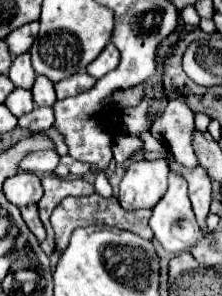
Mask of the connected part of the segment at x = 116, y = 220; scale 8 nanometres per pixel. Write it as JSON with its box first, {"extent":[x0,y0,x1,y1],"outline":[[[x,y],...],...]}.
{"extent":[50,194,154,252],"outline":[[[92,194],[92,196],[80,196],[80,198],[64,198],[56,208],[54,208],[54,214],[50,216],[50,224],[54,228],[54,234],[56,234],[56,250],[62,252],[66,246],[68,246],[68,238],[70,234],[74,232],[74,228],[78,226],[90,226],[90,224],[106,224],[106,226],[116,226],[120,230],[130,230],[142,238],[148,238],[152,240],[154,234],[148,226],[148,220],[150,220],[150,214],[152,210],[136,210],[136,212],[128,212],[128,210],[122,210],[120,202],[116,198],[102,198],[98,194]]]}

